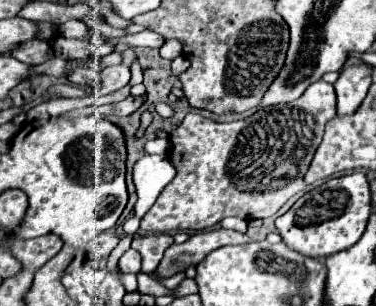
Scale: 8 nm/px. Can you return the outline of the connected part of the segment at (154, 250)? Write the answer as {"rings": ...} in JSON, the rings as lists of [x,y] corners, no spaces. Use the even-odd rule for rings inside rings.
{"rings":[[[155,234],[155,236],[141,236],[141,238],[133,238],[131,248],[137,250],[143,258],[143,266],[141,272],[145,274],[153,274],[155,268],[159,266],[163,252],[173,244],[173,236],[171,234]]]}

